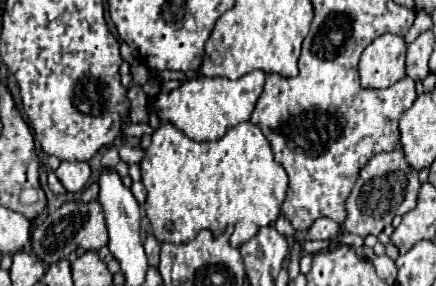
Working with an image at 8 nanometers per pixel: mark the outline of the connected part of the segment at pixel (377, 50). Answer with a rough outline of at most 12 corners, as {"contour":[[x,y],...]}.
{"contour":[[383,34],[359,62],[361,86],[407,76],[403,36]]}

